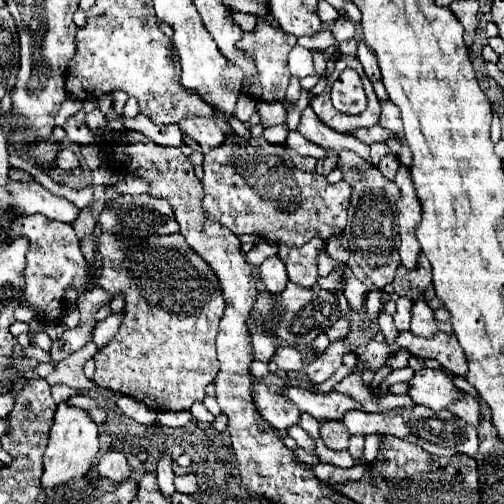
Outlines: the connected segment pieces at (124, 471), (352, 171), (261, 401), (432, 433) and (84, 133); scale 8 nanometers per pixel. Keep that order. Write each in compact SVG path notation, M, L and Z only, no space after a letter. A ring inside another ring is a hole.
M112 449L112 451L102 455L102 459L98 463L98 473L114 483L120 483L120 481L126 481L130 477L132 467L122 451Z
M342 151L338 155L338 169L344 173L344 181L352 187L352 205L348 209L348 225L344 235L348 239L348 249L354 261L364 269L364 273L372 279L378 291L392 283L398 259L400 237L396 237L396 201L398 187L396 183L382 177L380 169L368 165L352 151Z
M264 379L252 381L252 401L256 405L256 411L276 429L288 429L292 425L298 425L300 411L288 397L272 393Z
M422 405L414 407L398 407L382 413L366 413L366 411L348 411L344 415L344 425L350 429L352 435L370 435L370 433L380 433L380 435L394 435L398 439L406 439L414 445L420 445L426 453L432 455L468 455L476 457L480 437L478 429L468 425L466 421L460 421L454 413L448 409L442 411L432 411Z
M68 119L64 123L64 131L66 131L68 141L72 141L72 143L78 143L78 145L94 143L94 135L92 135L92 131L88 129L86 123L78 123L74 119Z

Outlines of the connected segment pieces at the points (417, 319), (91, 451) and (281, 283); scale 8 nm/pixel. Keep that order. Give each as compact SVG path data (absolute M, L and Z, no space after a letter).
M422 297L412 301L412 321L410 321L410 331L418 333L420 337L430 337L438 331L436 319L432 315L432 309L426 305Z
M62 401L56 409L54 425L50 431L50 441L48 441L48 447L44 453L42 485L44 487L56 487L60 483L68 483L70 479L84 477L96 461L98 447L100 447L98 425L92 421L88 411L84 411L82 407L76 407L68 401Z
M270 257L270 259L266 259L258 269L260 269L262 285L264 285L272 295L278 295L278 293L284 291L286 283L288 283L288 273L286 273L284 263L280 261L280 257Z

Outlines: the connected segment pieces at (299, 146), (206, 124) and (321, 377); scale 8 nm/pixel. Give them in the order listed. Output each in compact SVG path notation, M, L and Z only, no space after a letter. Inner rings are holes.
M294 131L288 133L286 147L294 149L294 151L300 153L300 155L310 155L310 157L316 157L316 159L326 159L326 157L328 157L328 153L326 153L324 149L320 149L318 145L310 143L310 141L304 139L300 133L294 133Z
M190 117L180 121L182 135L190 135L200 147L202 153L208 153L210 149L224 145L224 141L234 135L234 129L230 123L218 119L218 117Z
M338 339L334 343L328 345L328 349L318 355L308 367L306 367L306 373L308 373L308 379L312 383L322 383L326 381L340 365L342 365L342 355L350 351L350 343L348 339Z

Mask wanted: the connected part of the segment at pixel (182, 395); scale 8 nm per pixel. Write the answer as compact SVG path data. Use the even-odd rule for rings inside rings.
M102 231L98 237L90 235L86 241L88 243L80 243L80 249L92 269L92 275L98 281L98 287L102 287L110 295L122 293L126 299L118 333L106 347L102 347L94 355L94 383L142 401L154 411L188 411L194 401L202 401L206 397L206 387L214 383L216 373L220 371L220 363L216 357L216 335L218 323L224 313L224 297L216 273L212 273L208 263L190 249L180 233L148 237L146 243L122 243L120 237L116 237L114 233ZM96 255L100 255L102 259L100 269L96 269L94 263Z

